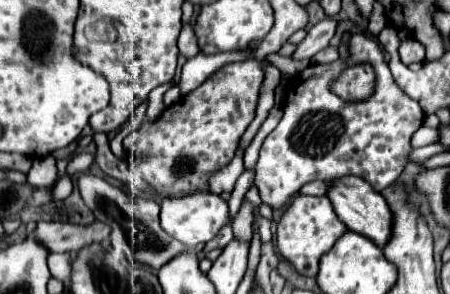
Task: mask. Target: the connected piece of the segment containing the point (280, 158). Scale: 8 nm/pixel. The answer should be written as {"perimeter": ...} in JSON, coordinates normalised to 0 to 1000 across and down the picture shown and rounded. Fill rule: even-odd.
{"perimeter":[[[816,116],[780,122],[771,197],[687,224],[633,299],[629,401],[589,469],[567,558],[567,633],[589,694],[620,714],[633,707],[647,667],[691,612],[740,619],[784,592],[847,653],[887,605],[918,510],[913,463],[940,422],[940,374],[887,306],[856,211],[847,150],[833,129]],[[802,211],[824,211],[838,245],[833,313],[811,347],[767,347],[731,306],[736,279],[758,238]]]}

